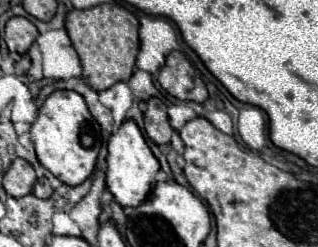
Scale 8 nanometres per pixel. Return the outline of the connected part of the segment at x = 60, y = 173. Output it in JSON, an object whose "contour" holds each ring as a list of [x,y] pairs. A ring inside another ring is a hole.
{"contour":[[[52,92],[44,100],[36,122],[30,128],[30,138],[40,164],[48,168],[60,182],[68,186],[78,186],[92,174],[100,150],[100,128],[78,92]]]}

